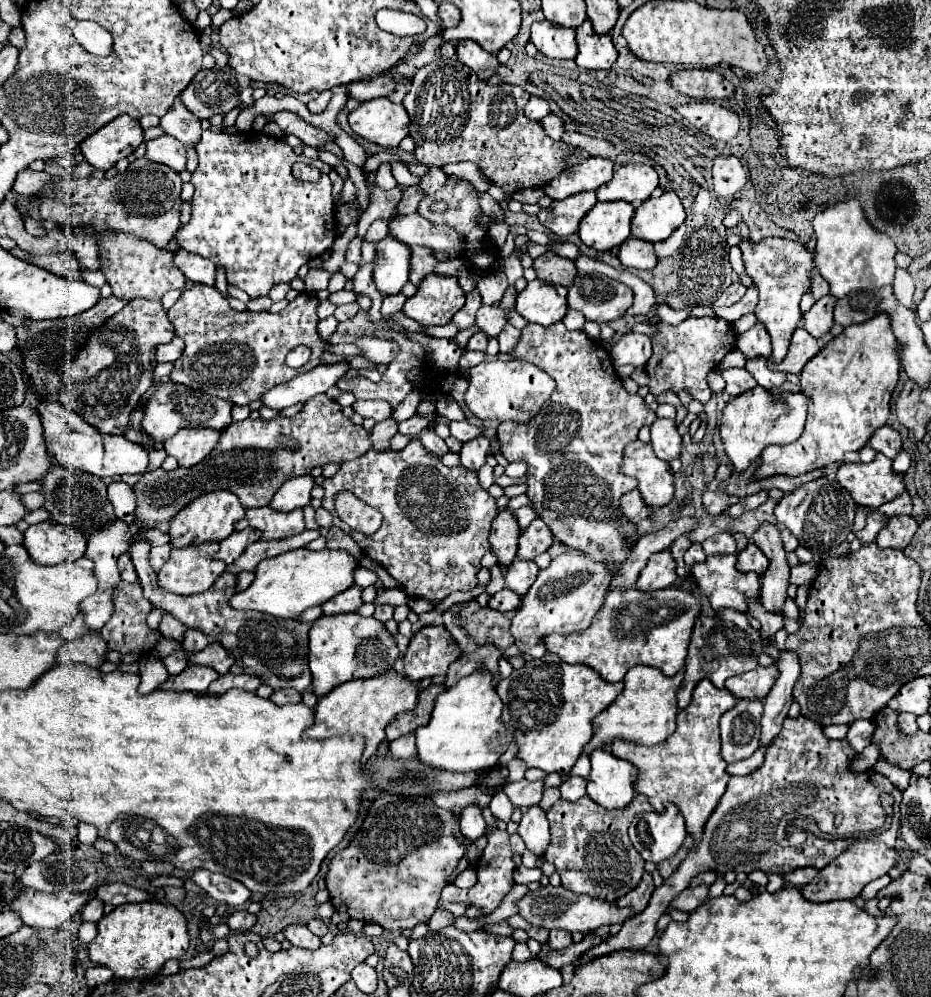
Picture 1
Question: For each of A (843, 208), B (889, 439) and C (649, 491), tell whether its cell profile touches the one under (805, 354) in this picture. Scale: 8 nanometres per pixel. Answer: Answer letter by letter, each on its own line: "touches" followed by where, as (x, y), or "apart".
A: apart
B: apart
C: apart

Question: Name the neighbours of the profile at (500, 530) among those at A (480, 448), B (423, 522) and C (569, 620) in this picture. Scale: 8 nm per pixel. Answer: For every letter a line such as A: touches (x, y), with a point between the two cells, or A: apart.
A: apart
B: touches (490, 530)
C: apart

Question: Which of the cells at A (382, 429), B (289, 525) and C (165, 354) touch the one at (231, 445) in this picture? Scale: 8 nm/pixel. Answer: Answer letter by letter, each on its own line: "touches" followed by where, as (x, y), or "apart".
A: touches (369, 439)
B: touches (258, 506)
C: apart

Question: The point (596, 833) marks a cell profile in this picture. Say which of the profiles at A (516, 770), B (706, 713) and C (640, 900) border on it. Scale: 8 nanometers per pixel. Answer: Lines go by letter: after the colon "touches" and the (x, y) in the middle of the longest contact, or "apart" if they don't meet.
A: apart
B: touches (646, 799)
C: touches (632, 888)

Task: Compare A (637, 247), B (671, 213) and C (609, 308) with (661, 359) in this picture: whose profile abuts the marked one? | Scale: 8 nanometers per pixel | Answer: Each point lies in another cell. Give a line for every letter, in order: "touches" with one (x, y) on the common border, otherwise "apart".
A: apart
B: apart
C: apart

